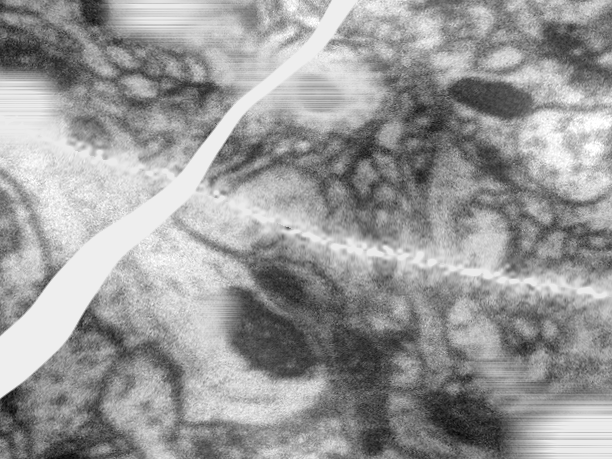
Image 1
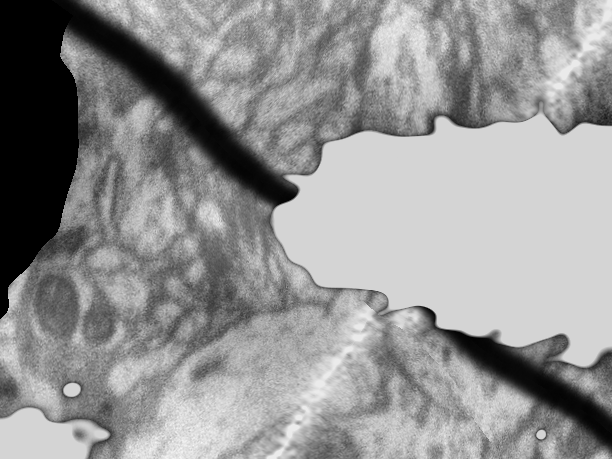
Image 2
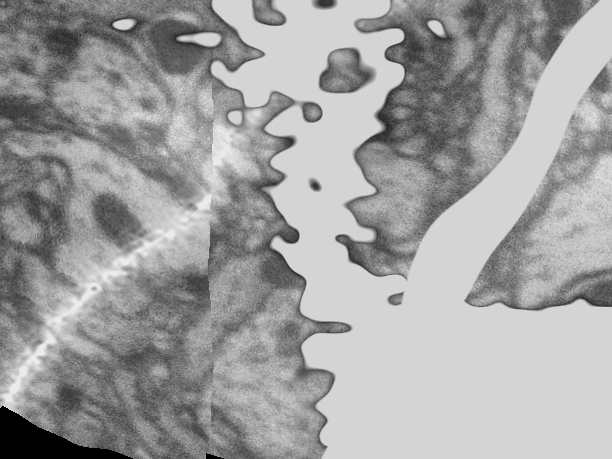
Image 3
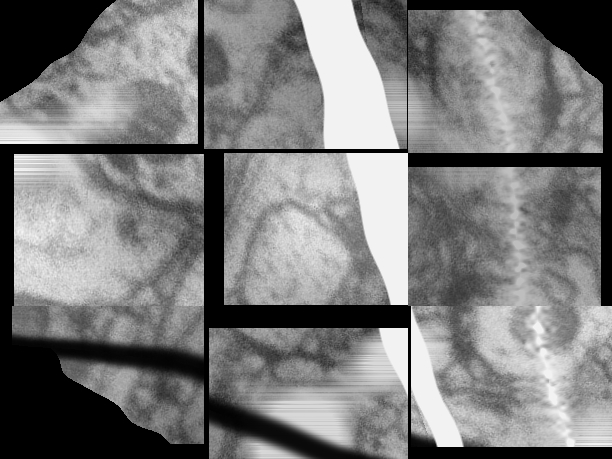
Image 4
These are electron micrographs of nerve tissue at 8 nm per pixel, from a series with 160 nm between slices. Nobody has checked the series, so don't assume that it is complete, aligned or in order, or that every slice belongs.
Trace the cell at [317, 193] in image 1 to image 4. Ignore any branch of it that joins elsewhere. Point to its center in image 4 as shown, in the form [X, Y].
[293, 271]

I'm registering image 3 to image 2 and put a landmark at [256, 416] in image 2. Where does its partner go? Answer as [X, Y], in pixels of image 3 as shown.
[606, 264]

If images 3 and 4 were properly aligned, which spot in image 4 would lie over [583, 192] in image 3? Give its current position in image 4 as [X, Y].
[148, 281]

